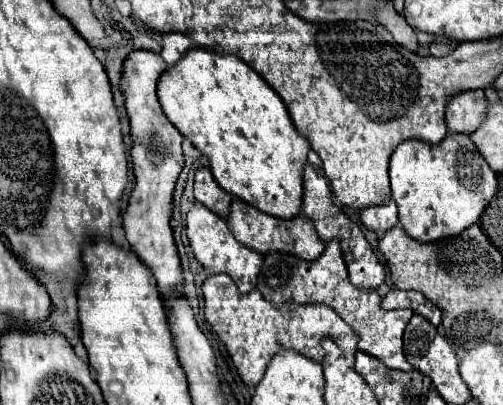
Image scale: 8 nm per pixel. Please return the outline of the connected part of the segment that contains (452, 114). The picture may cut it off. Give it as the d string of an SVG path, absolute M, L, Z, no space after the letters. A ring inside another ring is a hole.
M483 89L461 91L447 101L445 121L453 133L473 133L485 119L487 99Z

